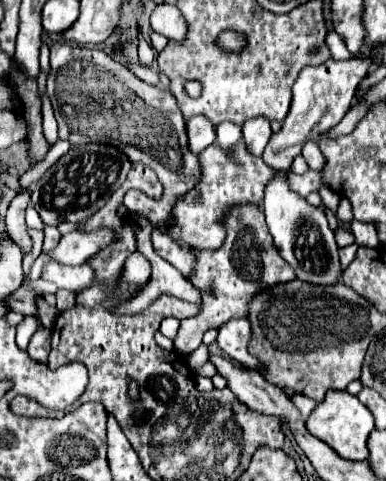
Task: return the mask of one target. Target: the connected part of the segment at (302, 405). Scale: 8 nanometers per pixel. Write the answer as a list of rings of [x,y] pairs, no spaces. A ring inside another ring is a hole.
[[[294,395],[294,397],[292,397],[292,403],[300,409],[300,413],[302,413],[304,417],[308,417],[310,411],[316,407],[316,403],[310,401],[310,397],[304,397],[304,395]]]

